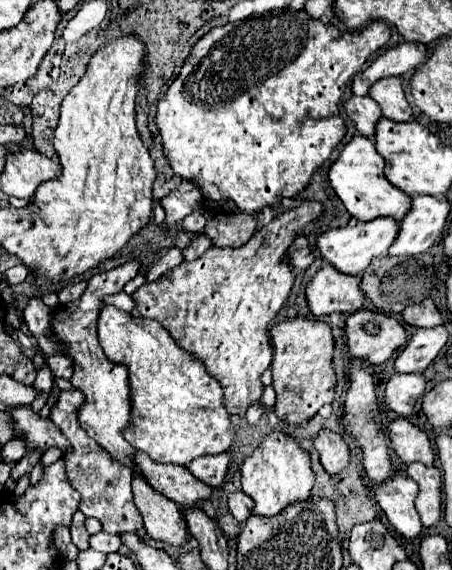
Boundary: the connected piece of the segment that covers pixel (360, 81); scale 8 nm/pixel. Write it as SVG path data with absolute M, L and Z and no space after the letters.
M399 43L397 47L387 49L381 53L363 73L357 73L353 77L353 93L355 95L367 95L373 83L377 83L383 77L393 75L405 75L417 67L421 67L427 59L427 47L423 43Z

